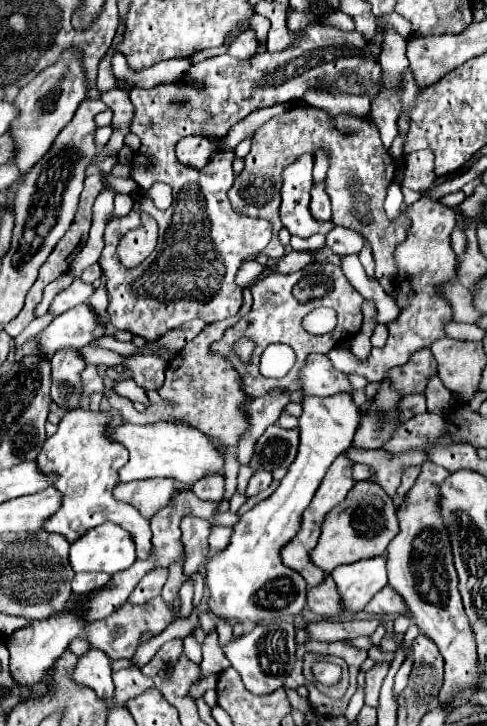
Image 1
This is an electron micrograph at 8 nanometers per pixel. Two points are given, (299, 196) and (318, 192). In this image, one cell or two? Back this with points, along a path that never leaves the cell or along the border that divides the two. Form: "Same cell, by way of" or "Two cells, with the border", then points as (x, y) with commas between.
Two cells, with the border (313, 183), (310, 190), (311, 213), (313, 214), (313, 217), (316, 217), (319, 221), (327, 222), (331, 220)

